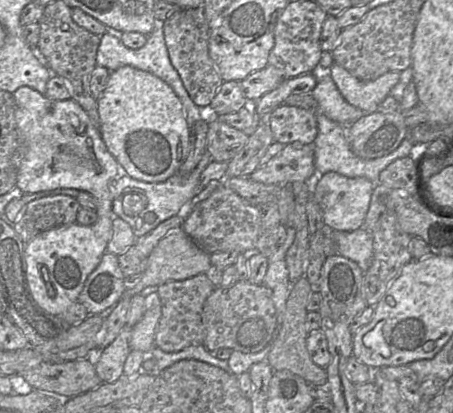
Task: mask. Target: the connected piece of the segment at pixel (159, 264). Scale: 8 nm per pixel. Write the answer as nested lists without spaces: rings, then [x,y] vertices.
[[[175,228],[158,242],[147,259],[147,266],[141,280],[135,286],[126,288],[121,298],[132,299],[146,288],[157,288],[167,282],[185,280],[203,274],[211,266],[210,254],[200,249],[183,228]]]

